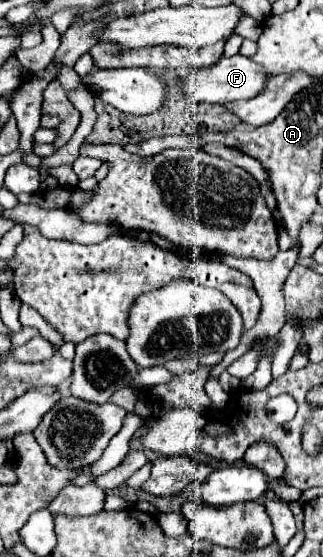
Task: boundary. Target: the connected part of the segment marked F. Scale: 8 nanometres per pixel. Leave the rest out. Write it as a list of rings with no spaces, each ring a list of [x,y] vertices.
[[[235,54],[231,58],[221,58],[217,64],[209,66],[209,68],[197,70],[193,78],[191,78],[191,74],[185,76],[183,92],[187,96],[193,94],[199,102],[225,104],[225,102],[233,102],[233,100],[249,100],[249,98],[261,94],[261,90],[265,90],[267,80],[269,80],[269,74],[265,74],[265,70],[261,70],[261,66],[257,66],[257,62],[253,62],[247,56]]]

